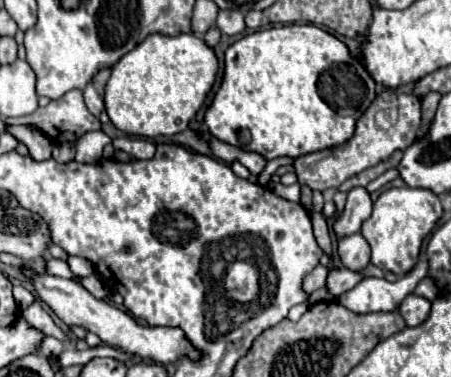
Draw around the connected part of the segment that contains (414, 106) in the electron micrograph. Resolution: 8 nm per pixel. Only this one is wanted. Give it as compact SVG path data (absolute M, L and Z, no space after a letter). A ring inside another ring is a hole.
M395 93L391 99L385 101L385 97L377 95L377 99L369 105L367 113L363 113L363 117L359 117L351 139L347 139L343 145L335 145L331 149L321 149L321 151L301 155L295 159L293 167L299 177L299 183L311 187L313 191L337 189L345 179L381 163L381 161L387 161L387 157L391 157L393 151L397 151L397 149L405 151L407 147L411 147L413 141L417 139L419 123L421 123L421 97L417 97L415 93ZM391 107L397 109L397 113L399 113L397 123L393 127L389 127L387 131L379 129L375 125L375 113L379 109L391 109Z

